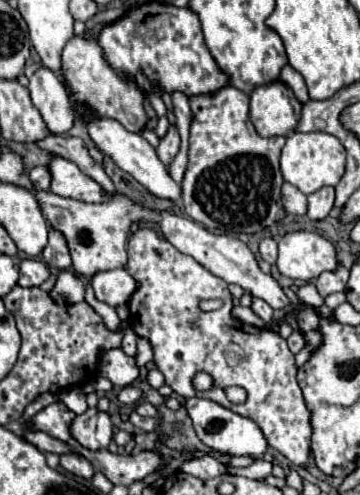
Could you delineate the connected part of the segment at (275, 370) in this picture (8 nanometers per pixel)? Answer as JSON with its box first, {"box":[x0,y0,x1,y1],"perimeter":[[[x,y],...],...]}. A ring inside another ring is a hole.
{"box":[127,228,311,468],"perimeter":[[[143,228],[137,230],[129,238],[129,264],[127,272],[141,284],[139,290],[129,300],[129,322],[131,328],[137,336],[147,338],[153,344],[155,350],[155,362],[159,370],[165,376],[165,382],[173,388],[183,398],[209,398],[217,404],[223,404],[225,408],[251,418],[257,422],[261,428],[267,444],[281,452],[293,466],[303,466],[307,468],[309,458],[311,458],[311,420],[309,420],[309,410],[305,408],[301,388],[295,380],[297,366],[295,366],[295,356],[287,348],[287,340],[283,340],[277,332],[265,330],[265,328],[255,328],[245,322],[239,322],[231,316],[231,292],[227,290],[227,282],[213,276],[209,270],[205,270],[195,258],[179,252],[173,244],[169,244],[163,236],[159,236],[153,228]],[[219,298],[223,300],[223,306],[215,312],[201,312],[197,304],[201,300],[211,300]],[[197,372],[209,372],[215,380],[215,386],[209,392],[197,392],[191,384],[193,376]],[[227,386],[243,386],[247,390],[247,402],[245,404],[233,404],[225,398],[223,388]]]}

